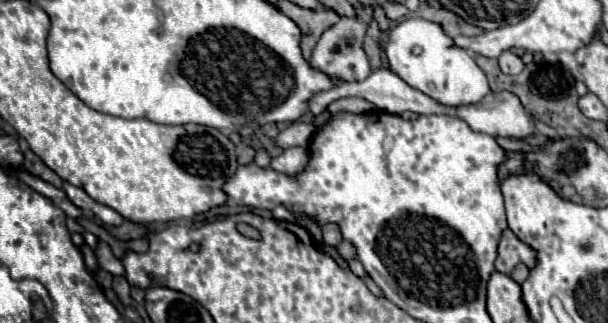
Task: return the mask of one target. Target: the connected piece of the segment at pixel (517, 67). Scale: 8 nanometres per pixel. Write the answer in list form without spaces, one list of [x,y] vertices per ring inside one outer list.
[[[505,52],[505,54],[501,54],[501,58],[499,58],[499,66],[501,66],[501,70],[505,72],[505,74],[521,74],[523,72],[523,68],[525,68],[525,64],[523,64],[523,60],[517,56],[517,54],[513,54],[513,52]]]

